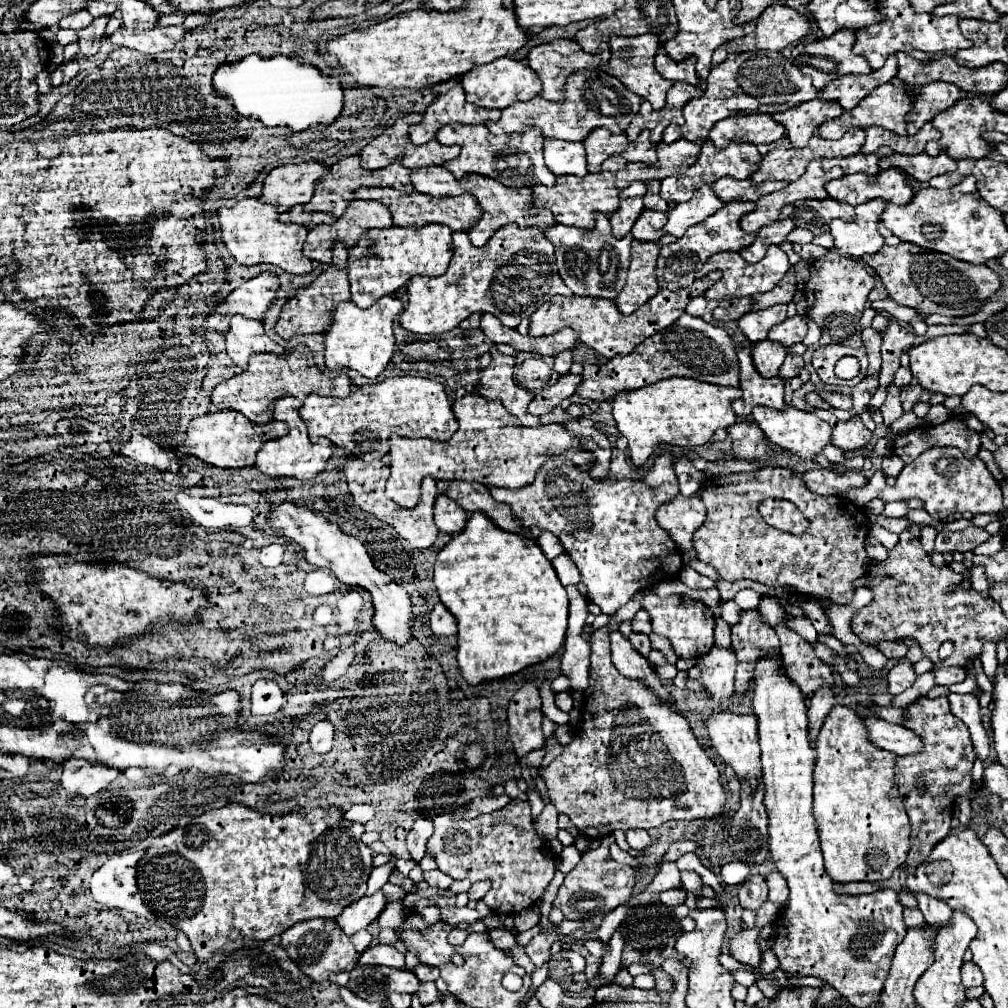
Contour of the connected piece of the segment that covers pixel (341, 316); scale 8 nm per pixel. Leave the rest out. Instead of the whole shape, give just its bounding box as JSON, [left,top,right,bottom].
[323,296,403,378]

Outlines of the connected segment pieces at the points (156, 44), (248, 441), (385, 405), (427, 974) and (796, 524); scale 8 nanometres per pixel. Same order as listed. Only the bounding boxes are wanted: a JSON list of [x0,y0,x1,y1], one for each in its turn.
[[105,26,185,54],[177,410,289,468],[299,376,457,460],[413,964,439,982],[759,498,809,536]]

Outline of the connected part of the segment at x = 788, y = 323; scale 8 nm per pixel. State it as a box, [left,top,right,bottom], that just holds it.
[769,314,807,346]

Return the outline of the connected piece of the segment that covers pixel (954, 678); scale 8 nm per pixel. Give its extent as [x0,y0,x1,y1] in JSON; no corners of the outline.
[933,666,967,686]

